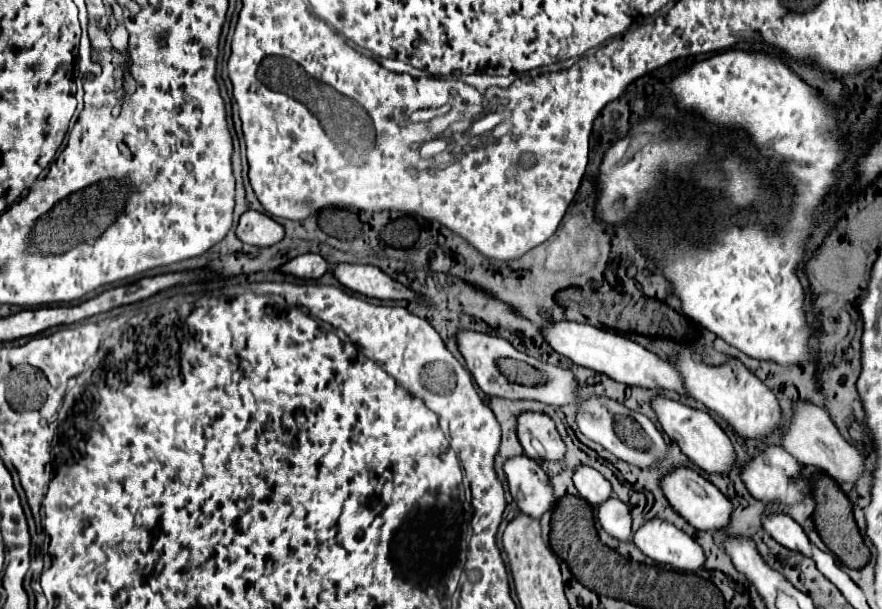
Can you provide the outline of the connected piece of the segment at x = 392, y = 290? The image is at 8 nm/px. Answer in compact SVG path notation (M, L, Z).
M337 264L333 276L349 290L381 300L411 300L411 290L389 278L377 266Z

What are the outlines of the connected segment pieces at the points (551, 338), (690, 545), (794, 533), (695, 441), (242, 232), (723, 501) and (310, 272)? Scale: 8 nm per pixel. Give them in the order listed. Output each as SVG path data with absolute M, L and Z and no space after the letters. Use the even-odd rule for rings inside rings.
M561 320L561 322L549 322L547 326L543 326L543 338L547 340L547 344L555 352L567 356L575 364L591 368L595 372L603 372L603 374L607 374L609 378L613 378L617 382L625 382L627 386L665 388L665 390L675 390L679 394L685 394L681 376L679 376L679 372L675 370L675 366L671 362L661 360L659 356L645 350L637 342L633 342L633 340L621 336L621 334L615 334L611 330L595 328L591 324Z
M647 520L635 532L633 542L645 556L679 570L697 570L705 560L699 544L667 520Z
M779 512L779 514L771 514L763 518L763 528L771 538L775 538L785 548L811 556L811 544L809 544L807 534L789 514Z
M657 396L651 400L651 408L657 414L659 424L663 426L665 434L677 442L677 446L681 448L681 452L693 460L699 468L703 468L705 472L715 472L715 474L723 474L729 472L735 464L735 452L733 452L733 444L727 438L727 434L721 430L721 426L703 410L695 410L689 408L677 400L669 400L663 396Z
M247 210L241 216L235 234L245 244L267 248L267 246L273 246L273 244L281 242L281 238L283 238L283 226L277 224L271 216L267 216L263 212Z
M687 466L673 468L669 474L661 478L661 490L669 500L669 504L675 508L675 512L681 514L691 526L701 530L719 530L727 526L731 514L731 502L721 494L721 490L713 482L703 478L697 470Z
M303 254L303 256L297 256L291 262L287 262L281 270L285 274L293 274L297 278L317 280L319 276L323 276L327 272L327 268L329 268L329 264L319 254Z

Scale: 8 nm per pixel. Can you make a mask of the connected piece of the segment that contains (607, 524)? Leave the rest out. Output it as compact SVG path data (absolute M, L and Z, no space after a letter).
M611 496L605 502L601 502L597 506L597 518L599 524L603 526L603 530L623 542L633 540L631 534L631 514L629 514L629 506L623 504L619 498Z

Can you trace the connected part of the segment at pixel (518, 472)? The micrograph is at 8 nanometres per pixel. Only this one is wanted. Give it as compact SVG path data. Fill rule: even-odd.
M525 454L513 456L503 464L503 472L509 482L509 492L523 514L541 518L543 512L553 508L555 496L549 478L535 460Z

